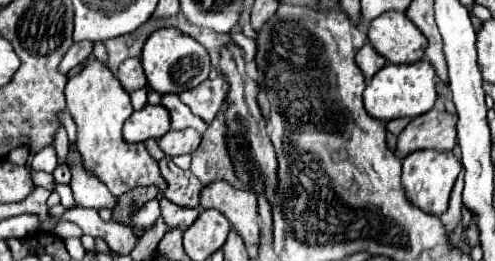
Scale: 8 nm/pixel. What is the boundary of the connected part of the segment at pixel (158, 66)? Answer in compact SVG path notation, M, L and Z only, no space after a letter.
M158 29L154 31L142 51L142 67L148 79L148 87L156 93L182 93L186 89L194 89L204 79L208 79L210 73L210 57L208 51L196 43L192 37L184 35L178 29Z

